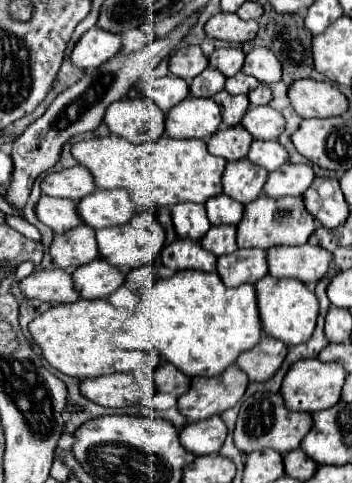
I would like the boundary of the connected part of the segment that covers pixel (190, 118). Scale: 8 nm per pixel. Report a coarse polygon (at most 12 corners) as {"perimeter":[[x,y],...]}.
{"perimeter":[[213,99],[175,105],[165,117],[173,139],[207,141],[221,125]]}

